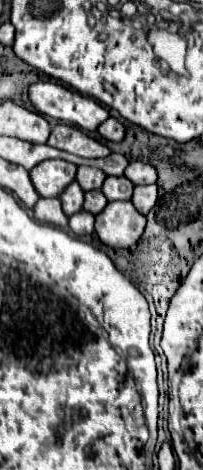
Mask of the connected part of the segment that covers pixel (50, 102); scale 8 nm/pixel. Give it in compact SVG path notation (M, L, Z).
M57 82L31 84L29 100L39 114L67 122L71 126L79 126L87 132L95 132L99 124L109 118L109 112L93 98Z

